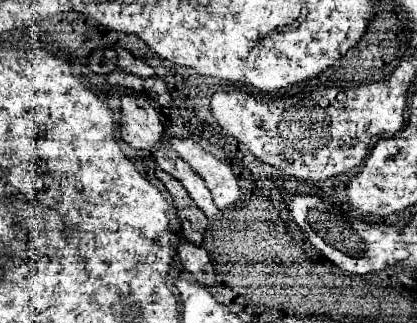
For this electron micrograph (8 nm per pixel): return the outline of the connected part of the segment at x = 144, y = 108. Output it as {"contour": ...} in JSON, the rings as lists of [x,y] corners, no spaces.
{"contour":[[[139,96],[121,98],[121,138],[133,148],[151,148],[163,138],[159,112]]]}

